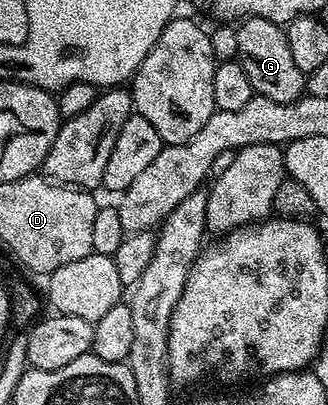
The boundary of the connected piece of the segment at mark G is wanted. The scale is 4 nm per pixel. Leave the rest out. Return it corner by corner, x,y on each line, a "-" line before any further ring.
247,18
238,24
236,31
238,60
248,74
249,83
253,85
255,93
282,104
302,98
306,92
306,76
297,68
293,56
290,55
286,30
280,24
264,18

